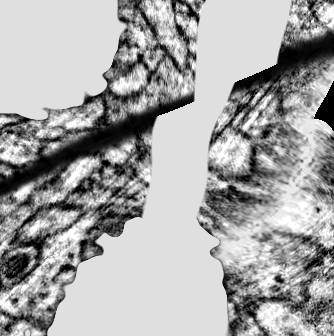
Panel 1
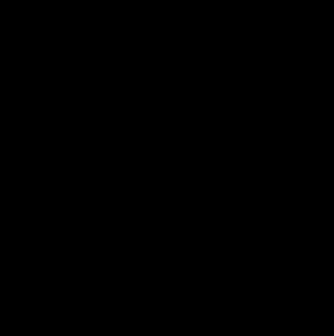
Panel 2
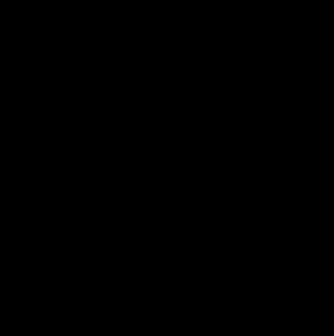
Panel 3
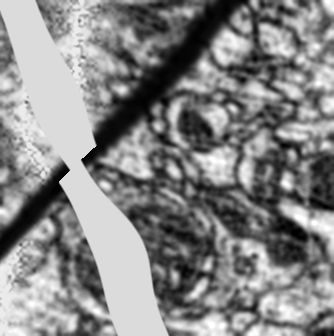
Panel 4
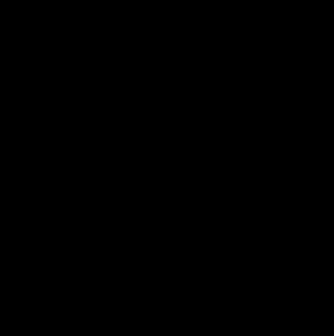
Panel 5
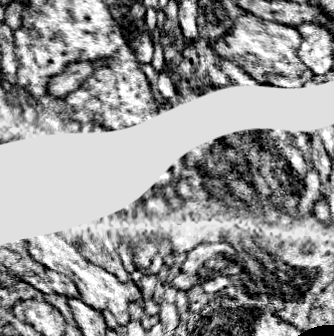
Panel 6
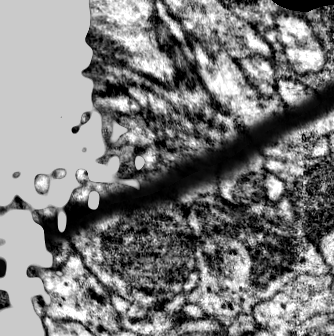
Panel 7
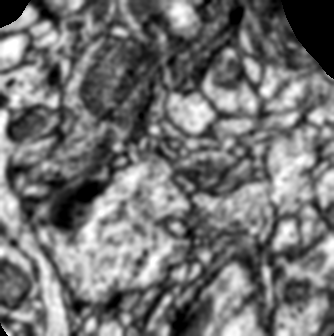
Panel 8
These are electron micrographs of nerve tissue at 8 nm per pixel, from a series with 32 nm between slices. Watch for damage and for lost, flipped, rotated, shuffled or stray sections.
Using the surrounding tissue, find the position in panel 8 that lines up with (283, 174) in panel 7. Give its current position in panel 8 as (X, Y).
(269, 77)

